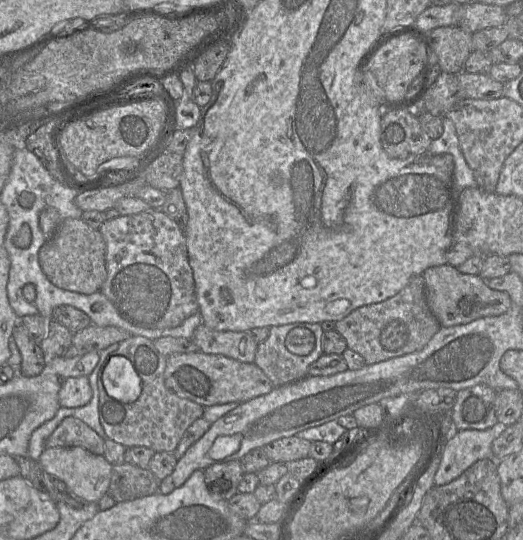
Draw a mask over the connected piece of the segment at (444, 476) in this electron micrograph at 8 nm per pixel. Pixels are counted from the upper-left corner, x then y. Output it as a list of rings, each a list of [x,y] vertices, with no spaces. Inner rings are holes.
[[[499,428],[486,430],[460,430],[445,442],[435,486],[442,486],[458,478],[478,460],[490,458],[492,443]]]

